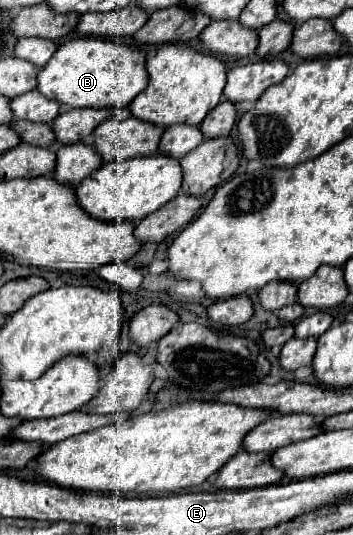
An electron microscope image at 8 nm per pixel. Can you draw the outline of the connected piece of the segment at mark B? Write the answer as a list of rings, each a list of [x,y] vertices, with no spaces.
[[[75,37],[59,45],[37,79],[37,89],[47,99],[63,103],[65,109],[127,107],[147,85],[145,51],[121,39]]]

